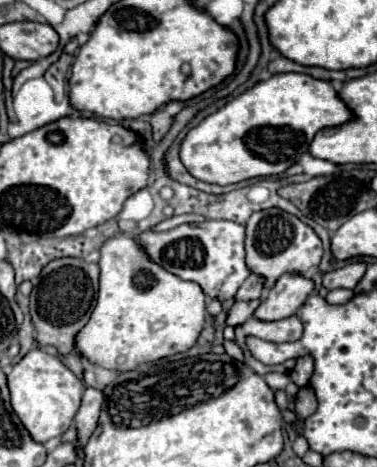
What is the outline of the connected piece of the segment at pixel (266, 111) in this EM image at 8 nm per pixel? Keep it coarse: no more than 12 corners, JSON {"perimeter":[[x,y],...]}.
{"perimeter":[[274,74],[190,128],[180,160],[222,186],[278,176],[352,112]]}

